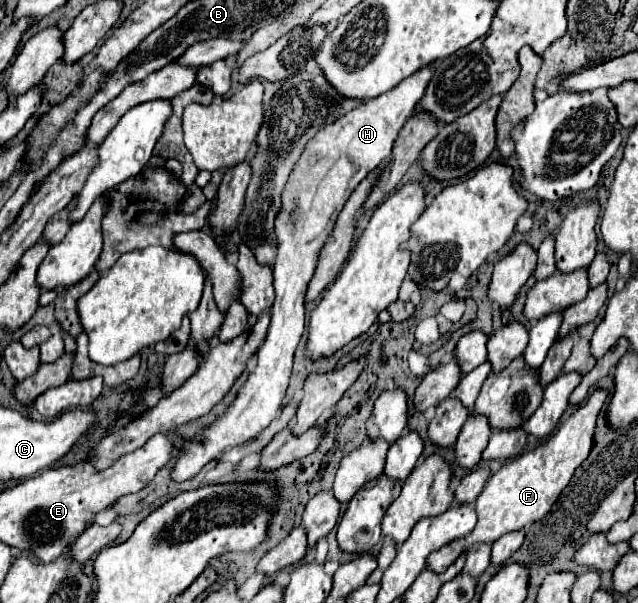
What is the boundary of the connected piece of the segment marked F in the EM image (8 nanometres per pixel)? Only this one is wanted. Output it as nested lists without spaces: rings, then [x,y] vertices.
[[[594,390],[584,406],[576,408],[574,414],[548,438],[544,440],[536,450],[526,452],[510,462],[506,462],[496,474],[490,476],[486,488],[476,500],[476,514],[478,524],[470,536],[464,536],[462,540],[454,540],[446,544],[446,548],[440,548],[438,552],[432,552],[426,560],[426,568],[440,574],[444,572],[460,554],[464,554],[474,544],[492,544],[504,534],[522,530],[546,516],[552,508],[552,504],[558,500],[560,492],[566,488],[570,478],[574,476],[574,470],[588,458],[592,448],[592,434],[596,426],[596,416],[600,408],[604,406],[608,392],[606,390]]]

